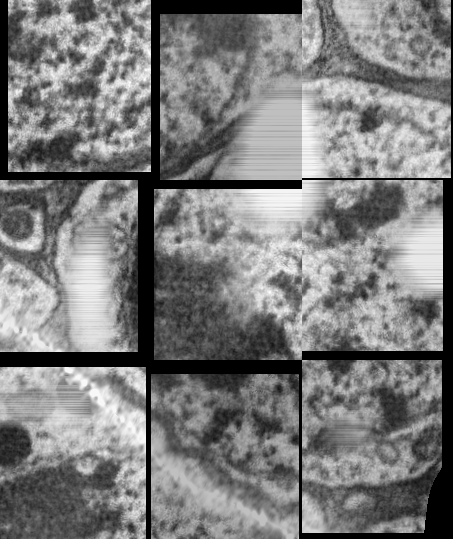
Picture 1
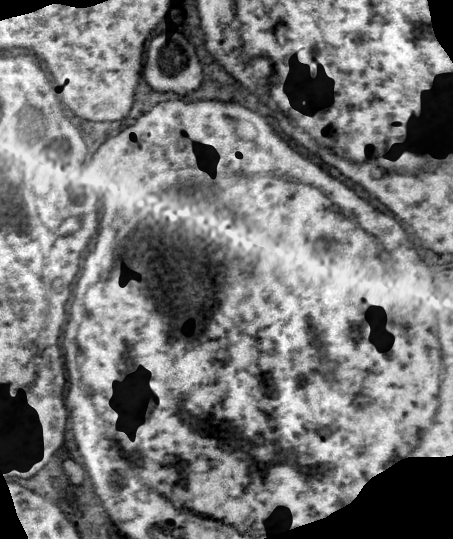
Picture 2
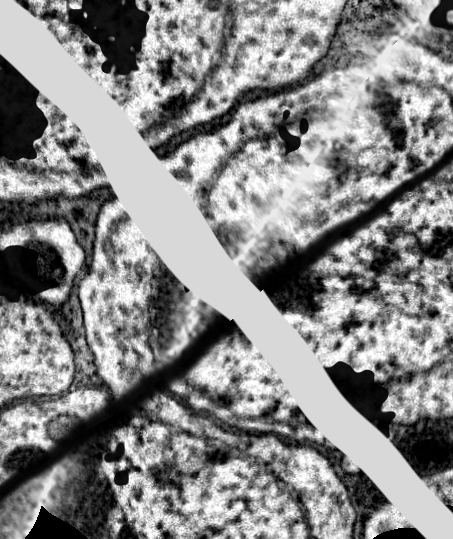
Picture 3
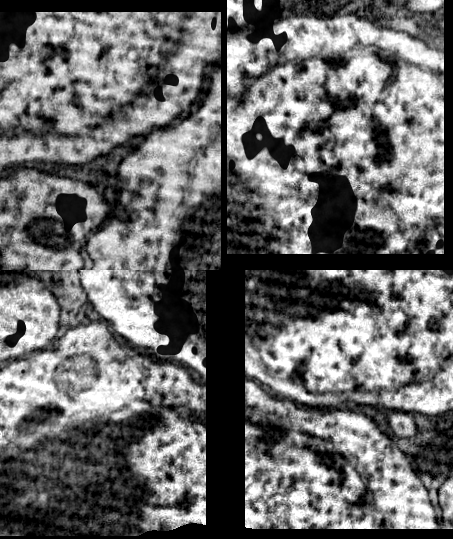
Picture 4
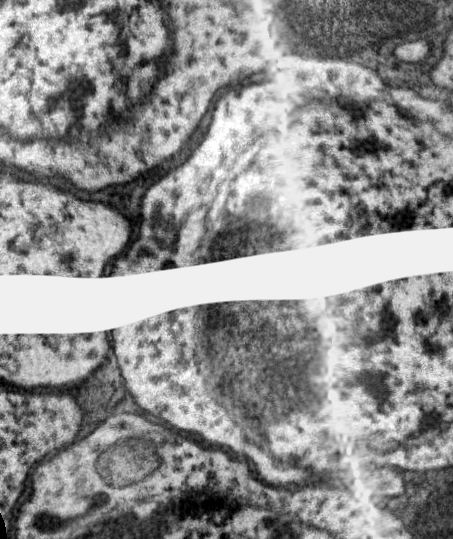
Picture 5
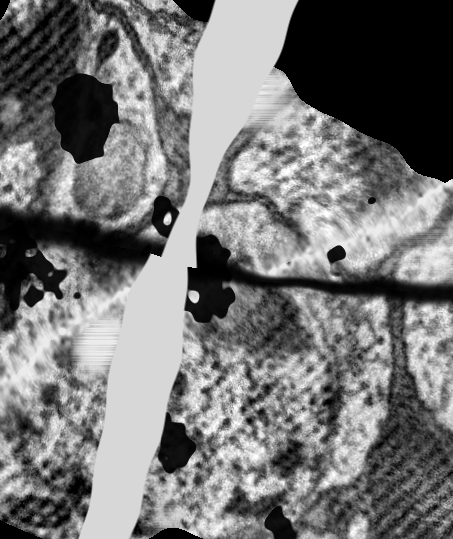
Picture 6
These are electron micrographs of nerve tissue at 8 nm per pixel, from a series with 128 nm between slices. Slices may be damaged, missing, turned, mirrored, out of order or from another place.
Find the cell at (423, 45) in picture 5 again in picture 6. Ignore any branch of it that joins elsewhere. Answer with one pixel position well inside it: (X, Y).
(358, 530)

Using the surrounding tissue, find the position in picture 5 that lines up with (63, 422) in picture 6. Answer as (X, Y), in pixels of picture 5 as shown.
(439, 366)

